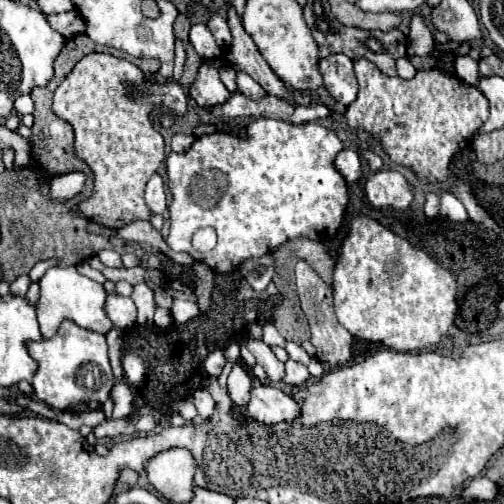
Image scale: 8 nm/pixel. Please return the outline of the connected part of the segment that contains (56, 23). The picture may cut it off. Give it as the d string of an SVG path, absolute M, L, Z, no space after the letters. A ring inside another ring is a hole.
M70 11L70 13L54 13L54 15L48 15L46 21L50 23L50 27L54 31L58 31L62 37L66 39L72 39L80 33L86 31L84 27L84 21L82 17L76 13L76 11Z

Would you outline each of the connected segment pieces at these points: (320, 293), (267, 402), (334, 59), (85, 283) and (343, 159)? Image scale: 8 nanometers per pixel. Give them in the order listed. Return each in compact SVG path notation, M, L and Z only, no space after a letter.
M298 261L296 263L296 291L302 303L302 311L308 319L310 331L312 331L312 345L316 347L316 357L324 363L330 365L347 364L352 354L352 335L338 323L336 315L334 315L334 307L332 307L332 287L306 263L306 261Z
M272 385L252 387L246 411L250 417L266 425L288 421L298 415L296 401Z
M344 53L328 55L320 61L320 73L324 77L324 87L330 95L348 107L358 95L358 81L354 75L354 63Z
M74 265L50 267L46 275L40 279L40 299L36 303L42 337L46 339L54 337L58 333L60 323L66 319L72 319L76 325L84 329L90 329L96 333L108 333L108 329L112 327L112 321L108 319L104 305L106 305L106 289L98 281L80 275Z
M342 149L336 155L336 169L342 173L342 177L346 181L350 181L350 183L358 181L362 177L362 169L364 169L360 151L358 149Z

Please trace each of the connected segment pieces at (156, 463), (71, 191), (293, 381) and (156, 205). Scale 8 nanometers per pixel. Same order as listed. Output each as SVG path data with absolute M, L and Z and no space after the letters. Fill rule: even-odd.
M174 447L156 453L148 465L148 481L172 503L188 503L194 495L196 459L188 449Z
M68 173L50 179L50 195L52 199L72 199L76 193L82 191L86 181L84 173Z
M292 359L286 361L286 377L284 377L286 383L290 383L290 385L302 385L308 379L310 379L310 373L308 373L306 365L302 365L298 361L292 361Z
M160 173L152 175L152 179L146 185L146 203L152 209L152 213L162 213L168 203L166 203L166 183Z

